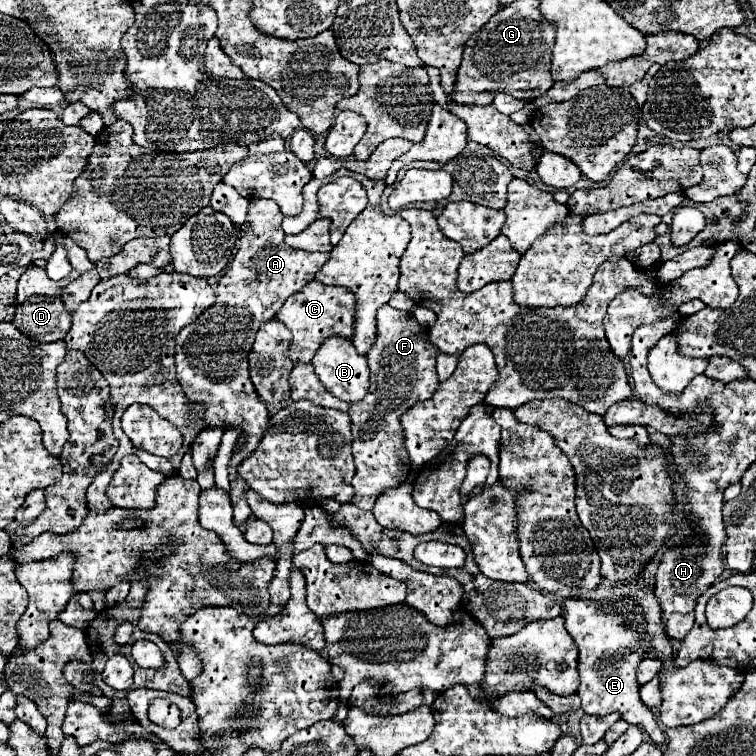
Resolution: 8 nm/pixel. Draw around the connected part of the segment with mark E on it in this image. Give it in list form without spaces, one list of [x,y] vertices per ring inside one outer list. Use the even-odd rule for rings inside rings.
[[[566,600],[566,608],[562,612],[566,620],[566,630],[574,638],[578,646],[578,672],[580,672],[580,688],[578,696],[582,698],[582,710],[594,716],[606,716],[610,712],[620,712],[622,720],[630,724],[640,724],[644,732],[652,738],[654,744],[664,744],[664,732],[660,730],[654,714],[646,708],[638,696],[640,684],[636,682],[638,662],[648,652],[648,640],[644,634],[626,626],[618,608],[602,606],[592,600]]]

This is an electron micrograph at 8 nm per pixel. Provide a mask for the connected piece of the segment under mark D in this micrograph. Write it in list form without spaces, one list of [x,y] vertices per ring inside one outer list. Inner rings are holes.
[[[28,266],[24,274],[18,280],[18,298],[16,298],[16,314],[12,324],[30,340],[36,342],[56,342],[62,340],[70,330],[70,314],[64,308],[64,302],[60,300],[60,294],[66,284],[70,284],[78,276],[76,270],[72,270],[70,276],[66,276],[60,282],[54,282],[46,276],[46,270],[40,266]]]

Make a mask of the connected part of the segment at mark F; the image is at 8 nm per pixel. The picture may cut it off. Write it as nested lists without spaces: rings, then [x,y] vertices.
[[[388,304],[378,310],[376,320],[378,338],[366,356],[370,366],[370,388],[358,404],[350,406],[354,436],[352,454],[356,462],[356,474],[352,482],[356,492],[352,502],[362,510],[372,510],[384,488],[398,486],[406,480],[410,472],[410,458],[406,456],[402,444],[400,416],[418,400],[430,398],[440,384],[434,366],[438,350],[430,348],[426,340],[428,330],[422,328],[410,312],[400,312]]]

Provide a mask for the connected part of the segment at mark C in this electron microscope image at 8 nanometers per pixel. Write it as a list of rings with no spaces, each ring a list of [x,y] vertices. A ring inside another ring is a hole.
[[[312,280],[298,294],[292,294],[284,302],[280,312],[276,314],[276,320],[286,324],[286,328],[292,332],[292,342],[288,348],[290,360],[294,364],[296,362],[310,364],[326,338],[340,336],[352,340],[354,320],[356,320],[356,296],[344,286],[324,286]]]

